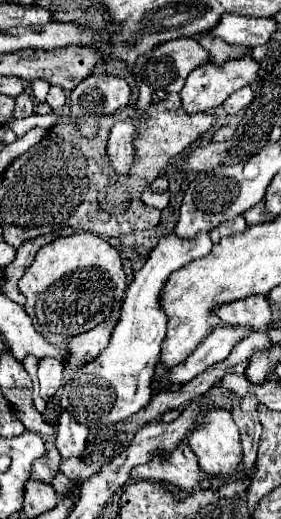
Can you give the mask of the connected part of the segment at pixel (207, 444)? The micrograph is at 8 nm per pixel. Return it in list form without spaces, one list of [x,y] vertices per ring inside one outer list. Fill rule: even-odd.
[[[212,407],[204,413],[204,419],[200,419],[198,427],[190,433],[188,443],[198,459],[198,465],[204,473],[210,477],[224,477],[224,479],[234,479],[238,475],[238,465],[242,463],[242,445],[240,445],[240,435],[238,427],[232,421],[230,411]]]

